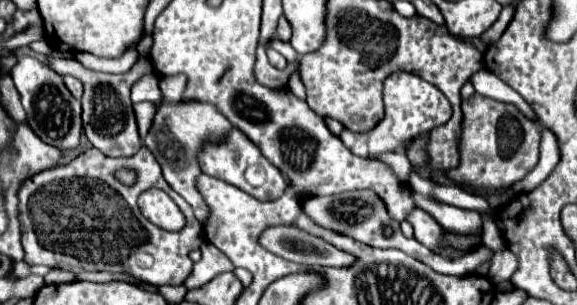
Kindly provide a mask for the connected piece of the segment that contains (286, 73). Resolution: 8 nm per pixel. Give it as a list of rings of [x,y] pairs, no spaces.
[[[258,45],[256,49],[256,65],[254,65],[254,77],[256,81],[260,81],[260,85],[264,87],[270,87],[270,89],[284,89],[288,87],[288,81],[290,81],[290,75],[296,71],[296,65],[298,61],[294,63],[288,63],[282,71],[272,67],[266,59],[266,51],[262,45]]]

